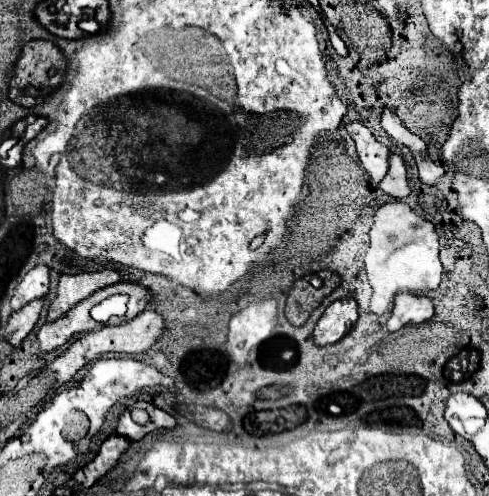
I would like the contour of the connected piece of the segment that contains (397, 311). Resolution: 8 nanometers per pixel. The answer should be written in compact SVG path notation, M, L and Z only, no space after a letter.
M397 295L393 313L387 321L389 331L397 331L409 323L423 323L433 317L433 301L419 295Z

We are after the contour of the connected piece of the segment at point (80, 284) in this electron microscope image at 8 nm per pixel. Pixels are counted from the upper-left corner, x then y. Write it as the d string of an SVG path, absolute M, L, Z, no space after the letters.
M103 269L97 273L61 275L59 287L57 287L57 297L49 305L47 321L57 321L61 315L65 315L81 299L93 295L95 291L99 291L103 287L117 283L117 281L121 281L121 275L115 269Z

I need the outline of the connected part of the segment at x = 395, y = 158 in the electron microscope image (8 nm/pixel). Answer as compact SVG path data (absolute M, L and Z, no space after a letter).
M389 155L389 169L387 169L387 175L383 177L383 181L379 183L379 187L395 199L403 199L409 195L405 165L399 155Z

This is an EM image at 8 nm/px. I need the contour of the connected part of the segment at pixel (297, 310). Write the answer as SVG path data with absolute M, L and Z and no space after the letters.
M319 271L317 277L323 281L319 289L315 289L309 281L311 277L301 277L293 283L289 297L287 297L287 307L285 307L285 317L291 325L299 327L303 325L309 315L321 305L321 301L337 287L339 275L331 271Z

